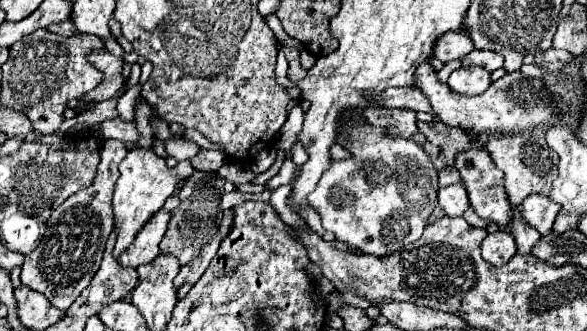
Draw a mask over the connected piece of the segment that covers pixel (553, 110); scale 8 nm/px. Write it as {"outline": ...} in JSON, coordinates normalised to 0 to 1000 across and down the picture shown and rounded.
{"outline":[[[719,190],[709,215],[709,239],[702,251],[709,269],[722,281],[722,293],[733,305],[739,341],[753,372],[767,372],[773,384],[787,384],[790,396],[807,396],[814,408],[842,408],[842,402],[882,402],[899,390],[927,390],[937,372],[968,372],[971,335],[957,317],[957,293],[944,287],[930,269],[927,245],[920,233],[893,233],[886,215],[862,221],[855,239],[842,245],[835,269],[828,269],[821,287],[794,293],[773,281],[760,251],[750,251],[743,233],[743,215],[733,190]]]}

